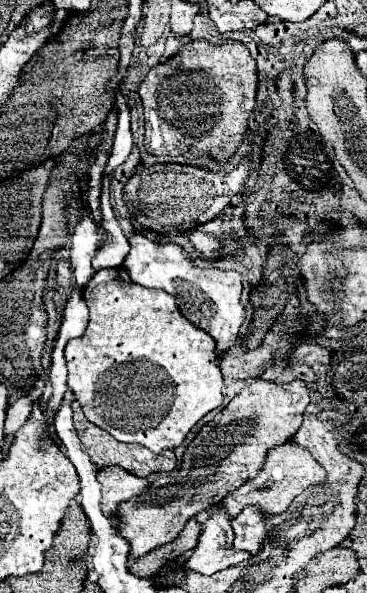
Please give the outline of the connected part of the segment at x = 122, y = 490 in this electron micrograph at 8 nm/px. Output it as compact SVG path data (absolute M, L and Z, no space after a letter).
M107 466L97 472L97 480L101 482L101 510L115 520L115 510L119 502L139 496L147 490L149 482L145 478L127 474L123 468Z

